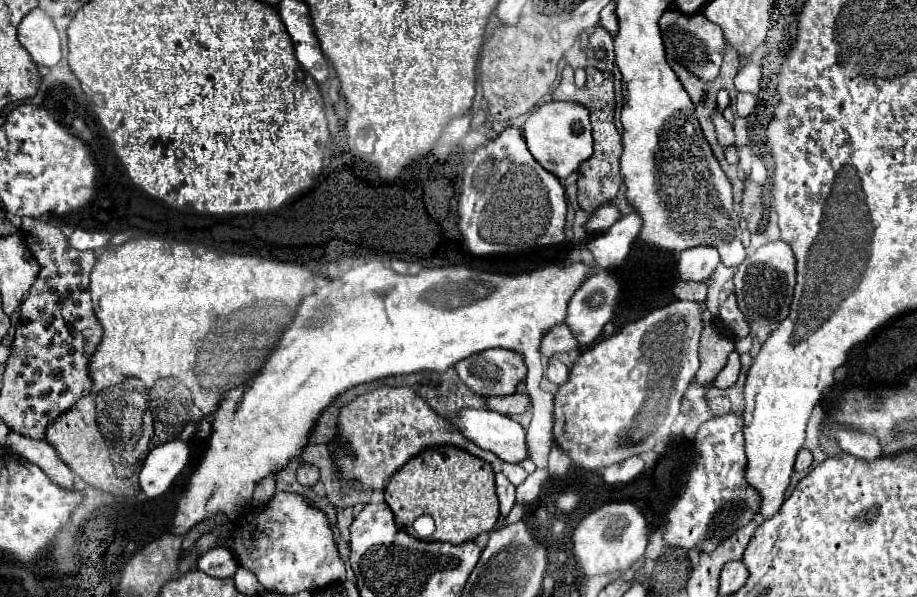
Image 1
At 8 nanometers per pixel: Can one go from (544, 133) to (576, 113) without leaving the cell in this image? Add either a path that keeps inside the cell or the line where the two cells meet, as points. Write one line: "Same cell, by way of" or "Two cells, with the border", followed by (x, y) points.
Same cell, by way of (560, 121)

